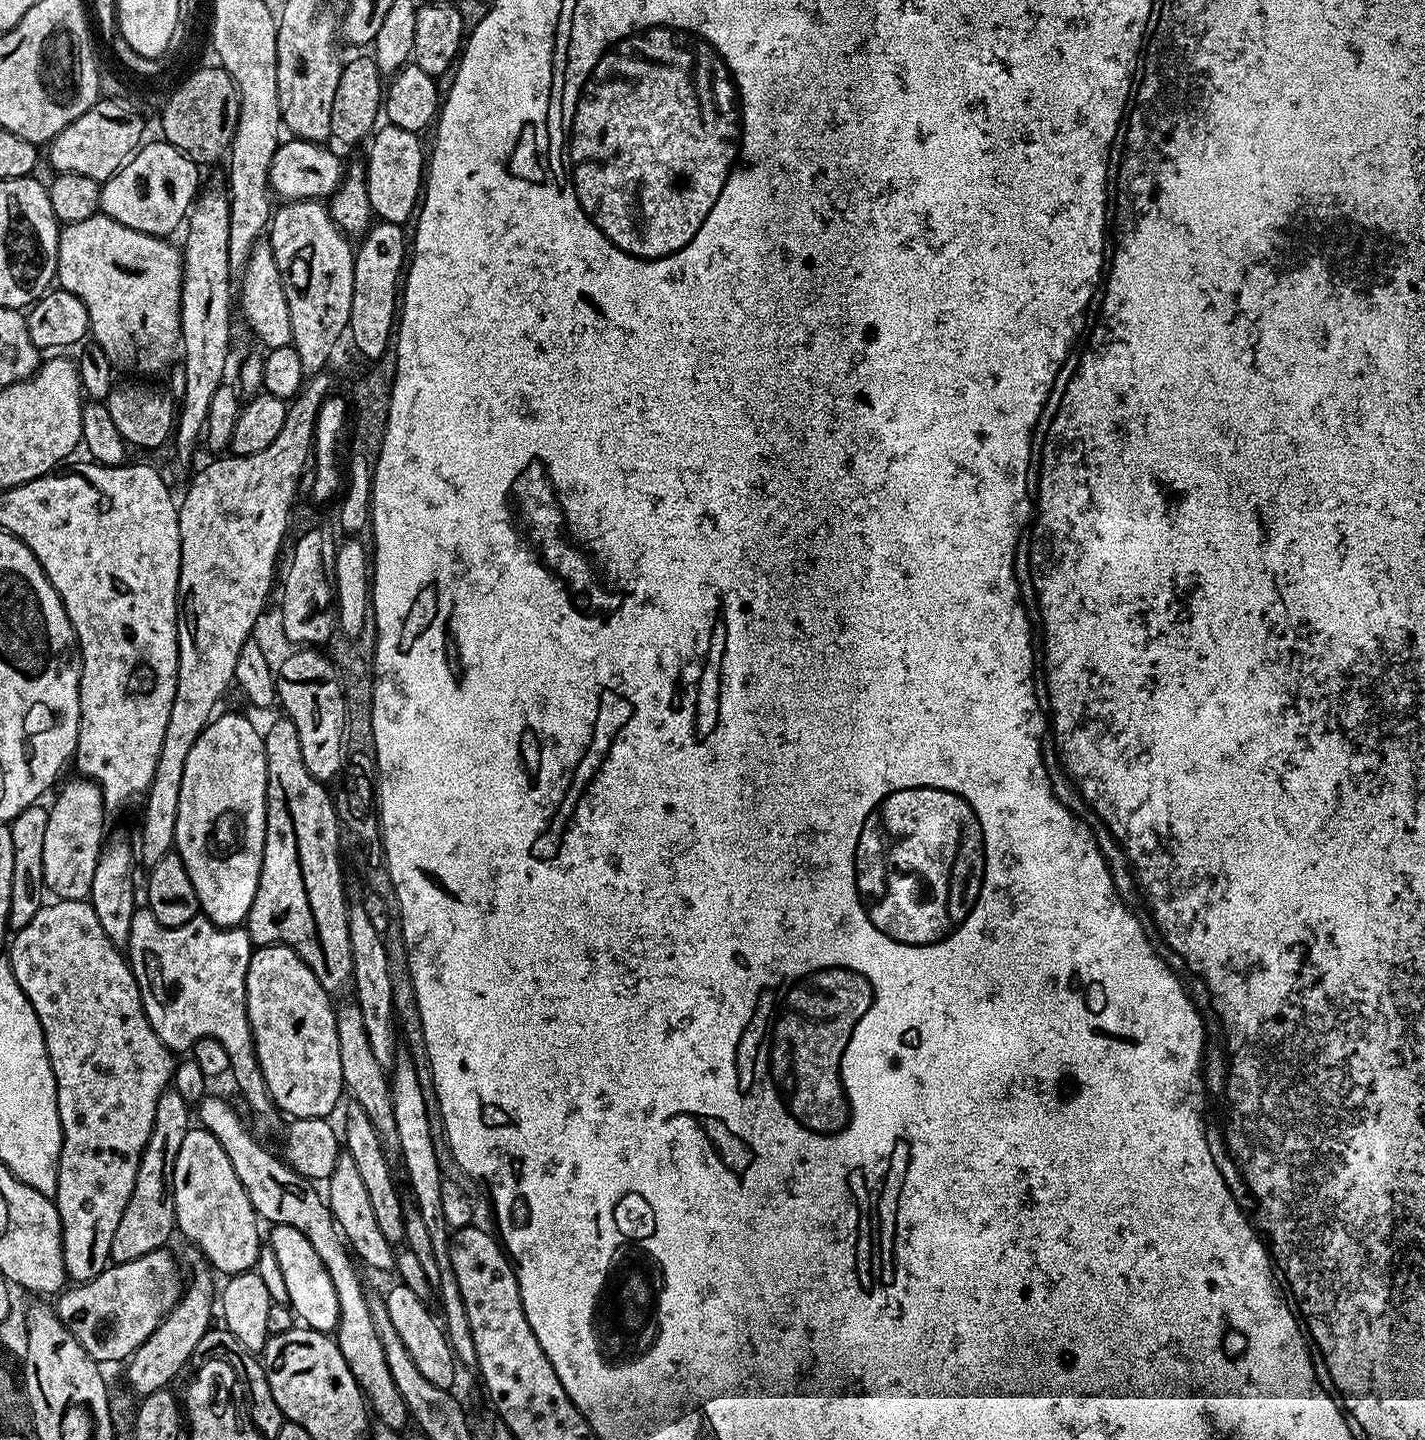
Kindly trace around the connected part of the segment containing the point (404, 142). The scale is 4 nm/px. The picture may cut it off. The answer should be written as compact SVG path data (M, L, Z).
M389 123L383 127L370 140L372 149L366 159L368 197L373 213L381 221L404 226L408 219L408 223L413 219L422 196L422 185L426 179L426 152L420 149L421 137L417 133Z

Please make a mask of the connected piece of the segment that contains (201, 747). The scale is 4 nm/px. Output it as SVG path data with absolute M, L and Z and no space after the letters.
M217 715L215 719L209 723L205 728L204 733L198 738L198 742L194 742L194 750L190 750L189 756L186 758L186 770L182 774L182 791L178 794L178 826L176 827L176 843L174 850L182 858L182 862L186 866L186 874L190 874L190 882L194 882L194 894L198 898L200 903L200 912L210 922L214 922L217 928L234 928L243 925L248 919L250 914L250 906L254 906L254 894L258 894L258 878L260 877L260 871L262 870L262 858L264 857L264 839L266 838L266 786L268 785L268 779L266 778L266 754L264 753L264 737L261 729L255 728L250 721L244 716L220 716Z

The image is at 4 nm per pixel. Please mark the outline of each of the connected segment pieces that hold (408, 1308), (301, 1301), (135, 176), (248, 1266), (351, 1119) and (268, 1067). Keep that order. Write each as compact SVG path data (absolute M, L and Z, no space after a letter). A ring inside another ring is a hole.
M399 1282L393 1284L383 1301L390 1314L390 1322L394 1322L394 1330L398 1330L398 1338L402 1338L402 1346L406 1346L410 1358L414 1358L414 1366L418 1366L422 1378L434 1382L434 1386L439 1388L451 1389L456 1380L458 1361L452 1353L448 1335L445 1334L441 1321L432 1317L431 1310L427 1308L429 1305L420 1300L418 1294L410 1290L410 1286Z
M275 1225L271 1229L272 1233L267 1233L267 1243L274 1250L274 1258L278 1258L278 1266L282 1266L282 1275L286 1282L286 1294L288 1295L288 1304L293 1313L297 1317L300 1316L305 1325L313 1328L316 1332L332 1334L336 1331L336 1323L338 1322L338 1294L334 1294L334 1282L330 1282L330 1274L326 1274L326 1266L322 1266L322 1258L318 1258L318 1250L314 1250L314 1246L310 1242L310 1238L306 1238L306 1234L301 1234L298 1230L294 1230L294 1226Z
M145 143L127 164L103 181L100 212L122 222L122 226L130 226L151 236L168 238L176 227L179 229L185 223L201 187L201 169L173 144L159 143Z
M189 1127L185 1138L182 1138L172 1175L172 1193L179 1235L181 1232L190 1243L197 1244L217 1273L235 1274L255 1269L262 1247L261 1225L230 1158L206 1129Z
M349 1103L348 1117L344 1120L344 1132L342 1128L342 1144L346 1154L354 1160L358 1176L362 1178L366 1186L366 1195L370 1197L370 1207L374 1210L374 1218L378 1221L378 1227L382 1235L386 1237L393 1246L404 1244L404 1209L405 1201L400 1201L400 1194L396 1190L396 1180L392 1177L393 1165L386 1158L386 1154L380 1145L378 1134L366 1118L366 1114L360 1109L359 1104Z
M266 944L257 947L250 958L250 966L246 970L246 1006L248 1007L248 1024L252 1027L252 1041L256 1047L256 1057L258 1066L262 1070L262 1078L268 1087L268 1093L272 1095L273 1105L277 1109L289 1112L289 1117L297 1120L309 1120L310 1118L328 1118L335 1110L336 1103L340 1100L340 1095L345 1095L344 1079L342 1078L342 1058L338 1054L338 1026L336 1025L336 1008L332 1004L333 997L314 978L310 966L298 958L298 954L293 948L286 944Z

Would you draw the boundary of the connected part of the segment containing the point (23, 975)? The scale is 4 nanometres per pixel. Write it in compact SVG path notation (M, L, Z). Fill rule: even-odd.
M53 899L45 903L43 908L30 918L30 922L24 928L19 929L11 937L12 949L6 952L6 958L12 963L14 978L18 978L18 986L28 995L30 1006L34 1006L34 1014L38 1014L38 1022L42 1026L42 1034L46 1042L46 1054L50 1058L50 1066L54 1070L56 1079L56 1101L58 1102L58 1118L62 1126L62 1150L58 1162L58 1186L56 1187L56 1209L59 1212L60 1225L63 1230L63 1264L65 1275L73 1283L87 1283L98 1274L104 1272L109 1265L111 1256L110 1246L113 1245L114 1230L125 1213L130 1194L134 1190L134 1182L138 1178L138 1166L142 1154L146 1150L146 1142L152 1133L154 1126L154 1110L158 1110L158 1098L162 1098L164 1092L169 1091L173 1065L168 1065L170 1049L156 1037L156 1031L150 1026L150 1022L144 1013L144 1003L140 1001L140 987L136 985L136 979L132 973L132 967L127 962L125 953L112 945L110 938L102 931L98 922L98 914L94 914L91 903L88 900L62 900Z

